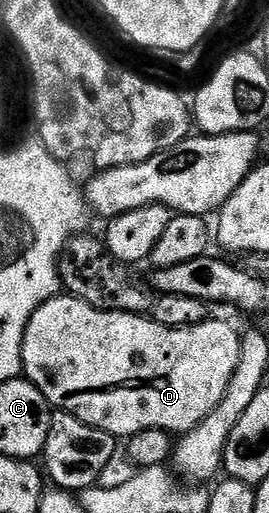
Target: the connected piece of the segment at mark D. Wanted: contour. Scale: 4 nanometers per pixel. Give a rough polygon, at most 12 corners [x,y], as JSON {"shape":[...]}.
{"shape":[[58,294],[24,379],[118,438],[190,432],[242,333],[168,328]]}

